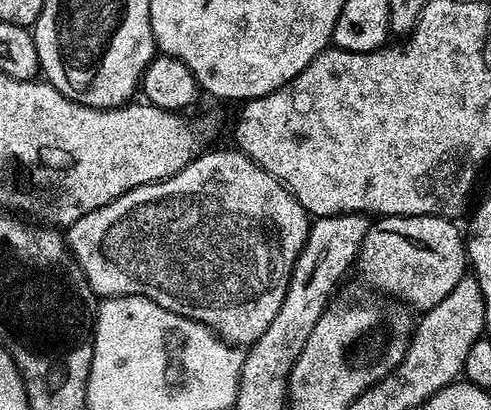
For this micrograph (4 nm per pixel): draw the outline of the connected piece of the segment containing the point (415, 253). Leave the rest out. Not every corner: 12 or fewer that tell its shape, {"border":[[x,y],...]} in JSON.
{"border":[[380,216],[358,270],[413,311],[466,276],[451,218]]}

